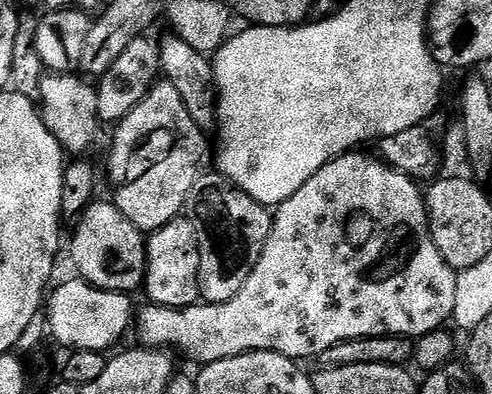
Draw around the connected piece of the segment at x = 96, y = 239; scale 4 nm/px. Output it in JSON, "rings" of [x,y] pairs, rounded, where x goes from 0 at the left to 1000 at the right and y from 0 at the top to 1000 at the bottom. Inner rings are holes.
{"rings":[[[189,510],[179,536],[152,566],[154,596],[146,604],[146,665],[154,673],[152,693],[173,716],[209,736],[283,739],[293,721],[293,693],[301,688],[301,629],[295,596],[250,546],[232,510],[203,510]]]}

